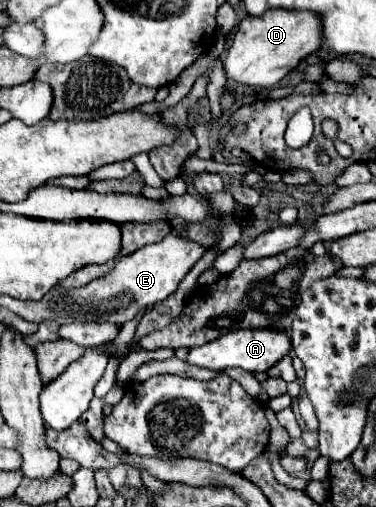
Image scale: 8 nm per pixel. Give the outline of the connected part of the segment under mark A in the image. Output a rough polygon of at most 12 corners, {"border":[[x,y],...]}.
{"border":[[240,329],[190,349],[210,371],[264,373],[290,353],[286,333]]}

